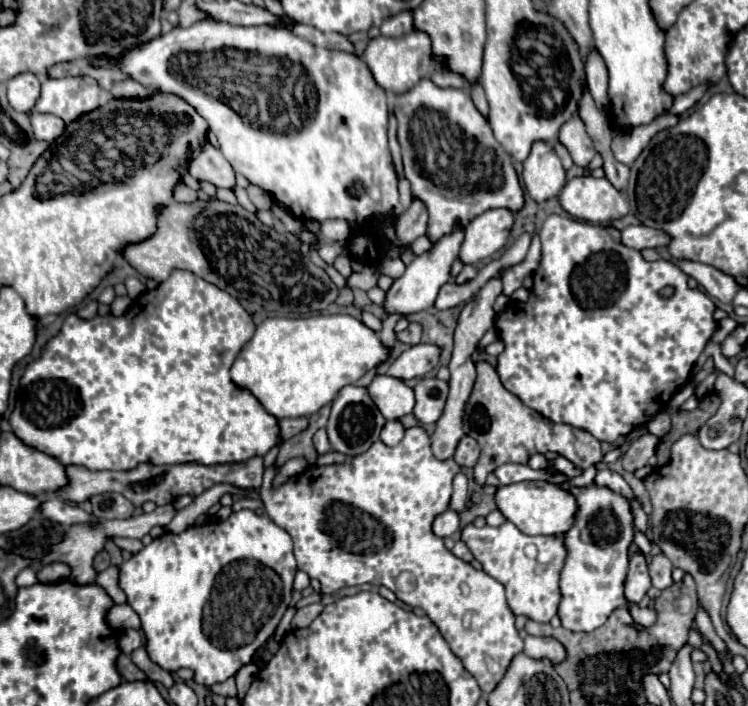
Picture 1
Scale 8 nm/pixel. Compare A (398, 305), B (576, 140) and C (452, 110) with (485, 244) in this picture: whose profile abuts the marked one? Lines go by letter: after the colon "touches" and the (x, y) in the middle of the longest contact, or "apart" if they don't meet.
A: touches (461, 242)
B: apart
C: touches (490, 209)

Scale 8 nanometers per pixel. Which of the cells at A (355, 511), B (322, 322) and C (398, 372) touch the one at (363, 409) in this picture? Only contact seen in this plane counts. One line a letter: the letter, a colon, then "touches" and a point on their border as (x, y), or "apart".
A: touches (365, 451)
B: touches (341, 389)
C: apart

